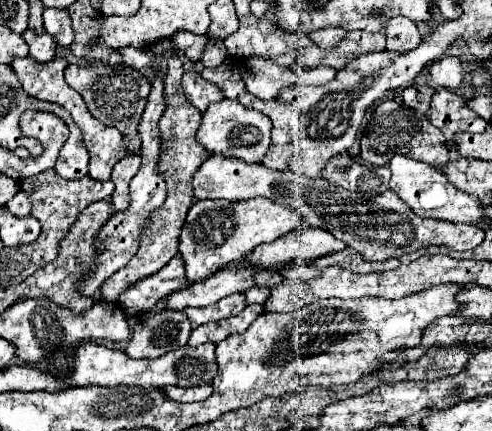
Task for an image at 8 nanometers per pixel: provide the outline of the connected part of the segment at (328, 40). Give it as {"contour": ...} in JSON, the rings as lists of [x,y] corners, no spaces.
{"contour":[[[331,26],[331,28],[321,28],[321,30],[311,32],[309,38],[311,38],[319,48],[331,48],[331,46],[337,46],[337,42],[343,40],[343,34],[345,34],[343,28]]]}

